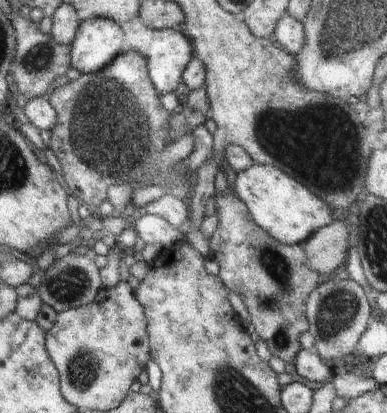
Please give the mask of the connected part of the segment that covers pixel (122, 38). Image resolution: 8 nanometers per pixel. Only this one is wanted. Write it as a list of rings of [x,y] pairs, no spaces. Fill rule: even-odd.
[[[103,17],[87,19],[80,22],[71,46],[72,67],[81,73],[100,71],[127,49],[138,50],[147,59],[149,78],[159,94],[173,92],[177,88],[182,72],[193,57],[193,48],[185,34],[175,29],[150,29],[139,19],[124,23]]]

